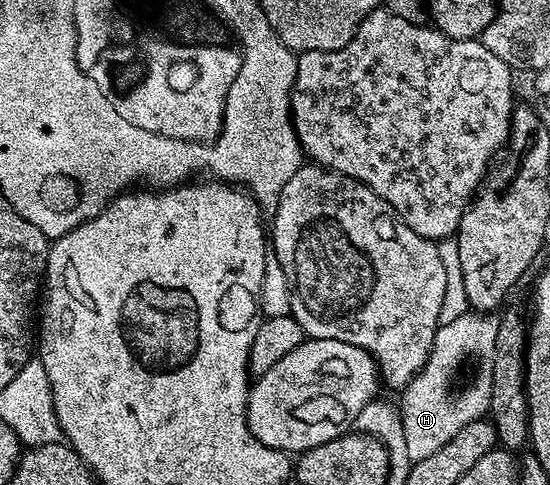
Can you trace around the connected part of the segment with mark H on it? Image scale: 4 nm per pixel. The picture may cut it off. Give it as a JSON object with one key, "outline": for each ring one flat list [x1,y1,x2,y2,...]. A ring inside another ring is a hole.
{"outline":[[469,310,464,315,455,319,455,321,437,327,434,342,431,343,430,354,427,356,427,362,424,363,422,371,407,384,400,394,402,402,399,401,398,408,403,418,403,433,406,437,406,450,409,461,417,462,422,459,428,459,428,457,440,450,442,446,453,440,468,424,483,419,491,411,493,362,491,357,488,356,494,352,499,326,501,326,501,313,499,311,481,313],[480,354,484,354,486,357,484,357,484,360,478,366,472,386,462,389,458,396,458,401,454,404,450,398,450,388,460,364,464,358]]}

